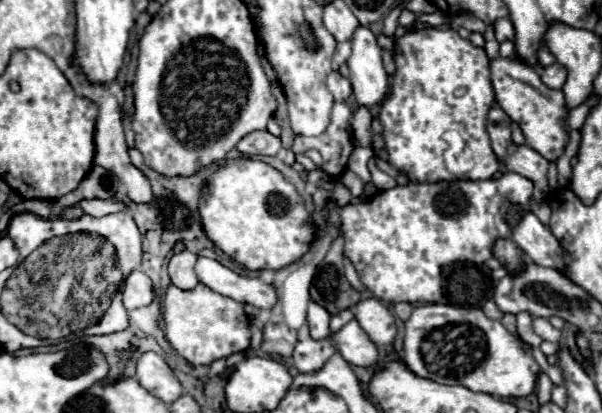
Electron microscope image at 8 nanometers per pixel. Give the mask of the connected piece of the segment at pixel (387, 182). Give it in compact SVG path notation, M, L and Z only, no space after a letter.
M374 159L368 161L368 169L370 169L370 173L372 173L372 183L374 183L378 189L392 189L392 187L396 185L394 177L386 175L384 171L380 171L380 169L376 167L376 163L374 163Z

